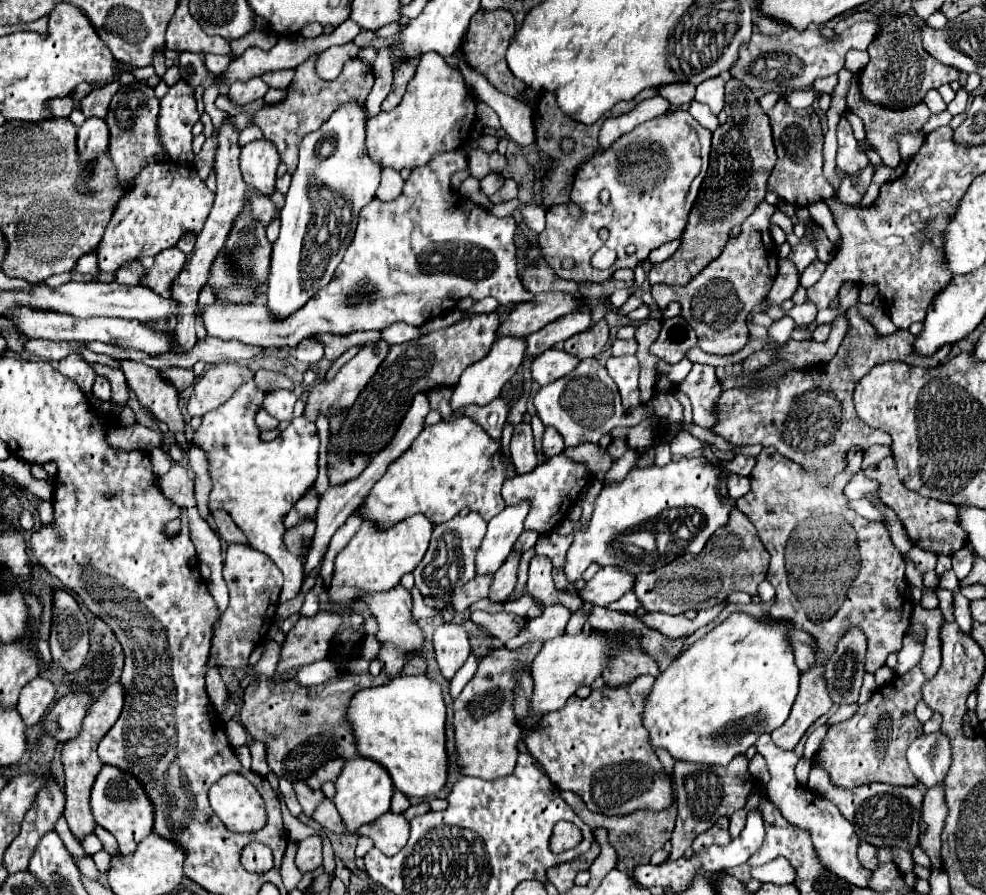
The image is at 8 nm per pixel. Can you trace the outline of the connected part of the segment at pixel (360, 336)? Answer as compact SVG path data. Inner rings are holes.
M365 331L365 333L351 333L351 335L311 335L309 339L319 341L325 347L325 357L335 361L349 347L355 347L355 345L367 343L367 341L379 341L381 333Z

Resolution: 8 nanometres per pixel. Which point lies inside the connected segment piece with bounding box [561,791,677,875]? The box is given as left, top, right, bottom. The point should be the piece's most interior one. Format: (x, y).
(638, 835)

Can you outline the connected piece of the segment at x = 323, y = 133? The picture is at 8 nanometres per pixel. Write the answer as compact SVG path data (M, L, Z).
M341 105L321 129L303 137L299 147L299 167L293 173L287 201L281 209L281 233L273 243L271 273L265 293L267 309L275 319L285 319L301 309L331 281L355 235L361 207L375 197L379 177L379 163L367 157L365 113L361 105Z

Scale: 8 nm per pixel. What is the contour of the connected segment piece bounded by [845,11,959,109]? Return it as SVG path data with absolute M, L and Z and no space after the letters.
M869 11L853 13L845 23L851 27L859 21L875 21L879 25L877 37L869 45L869 63L859 73L859 87L867 101L883 105L887 109L907 109L919 105L929 89L939 89L943 83L959 79L959 73L947 65L939 65L925 49L919 37L919 23L907 13L881 13L873 15Z

